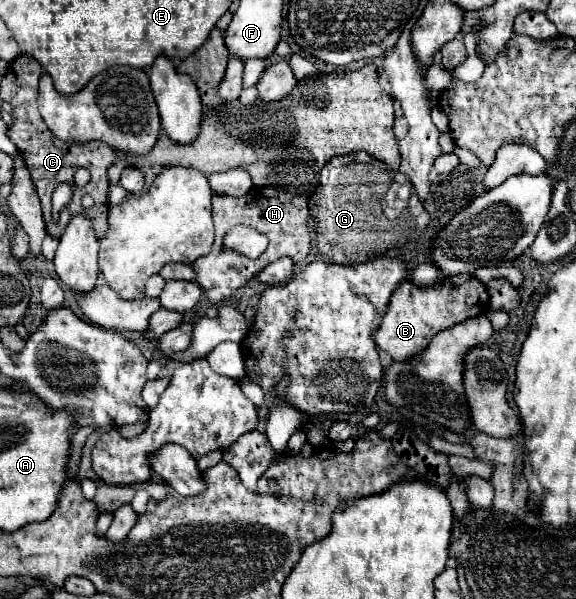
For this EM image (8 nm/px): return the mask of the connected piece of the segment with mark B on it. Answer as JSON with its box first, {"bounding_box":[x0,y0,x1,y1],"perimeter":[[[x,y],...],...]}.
{"bounding_box":[375,275,489,361],"perimeter":[[[453,275],[441,283],[441,289],[417,289],[409,281],[401,283],[387,305],[387,313],[381,321],[381,327],[375,333],[375,343],[379,349],[387,351],[393,361],[409,361],[415,355],[423,353],[431,339],[461,321],[483,315],[489,311],[489,293],[481,281],[473,275]]]}

